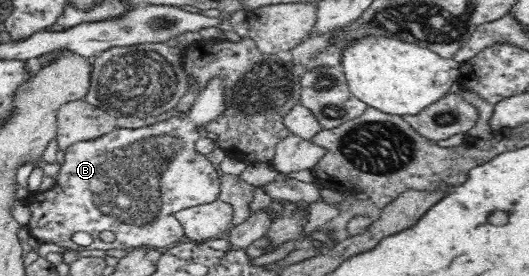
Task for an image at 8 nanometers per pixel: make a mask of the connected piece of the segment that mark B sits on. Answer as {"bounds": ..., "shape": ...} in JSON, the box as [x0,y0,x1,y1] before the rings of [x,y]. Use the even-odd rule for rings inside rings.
{"bounds":[23,76,225,251],"shape":[[[216,76],[216,78],[210,78],[210,80],[208,80],[208,86],[200,92],[199,96],[193,102],[191,109],[183,113],[181,117],[170,117],[165,121],[146,125],[137,129],[116,127],[112,132],[103,134],[104,136],[100,136],[100,138],[96,138],[96,140],[76,142],[73,146],[68,147],[65,150],[64,163],[61,165],[58,175],[55,178],[56,182],[54,186],[47,191],[30,192],[23,200],[32,213],[27,224],[29,234],[39,242],[48,242],[48,244],[52,242],[52,244],[58,244],[58,246],[64,246],[64,248],[75,251],[84,249],[72,241],[72,236],[74,236],[76,232],[88,232],[88,234],[92,236],[93,242],[86,247],[88,250],[112,250],[112,248],[118,248],[118,250],[133,250],[140,247],[166,247],[170,246],[170,244],[174,244],[174,242],[180,242],[180,238],[184,238],[185,231],[183,230],[181,223],[175,218],[175,214],[178,213],[179,210],[190,208],[191,206],[208,204],[219,198],[220,172],[217,167],[206,159],[205,155],[202,155],[195,150],[195,143],[196,140],[200,138],[196,132],[196,128],[202,127],[206,123],[217,119],[224,112],[224,109],[225,90],[223,87],[223,80],[221,80],[219,76]],[[104,230],[114,232],[115,240],[113,242],[104,242],[100,239],[99,234],[100,232],[104,232]]]}

